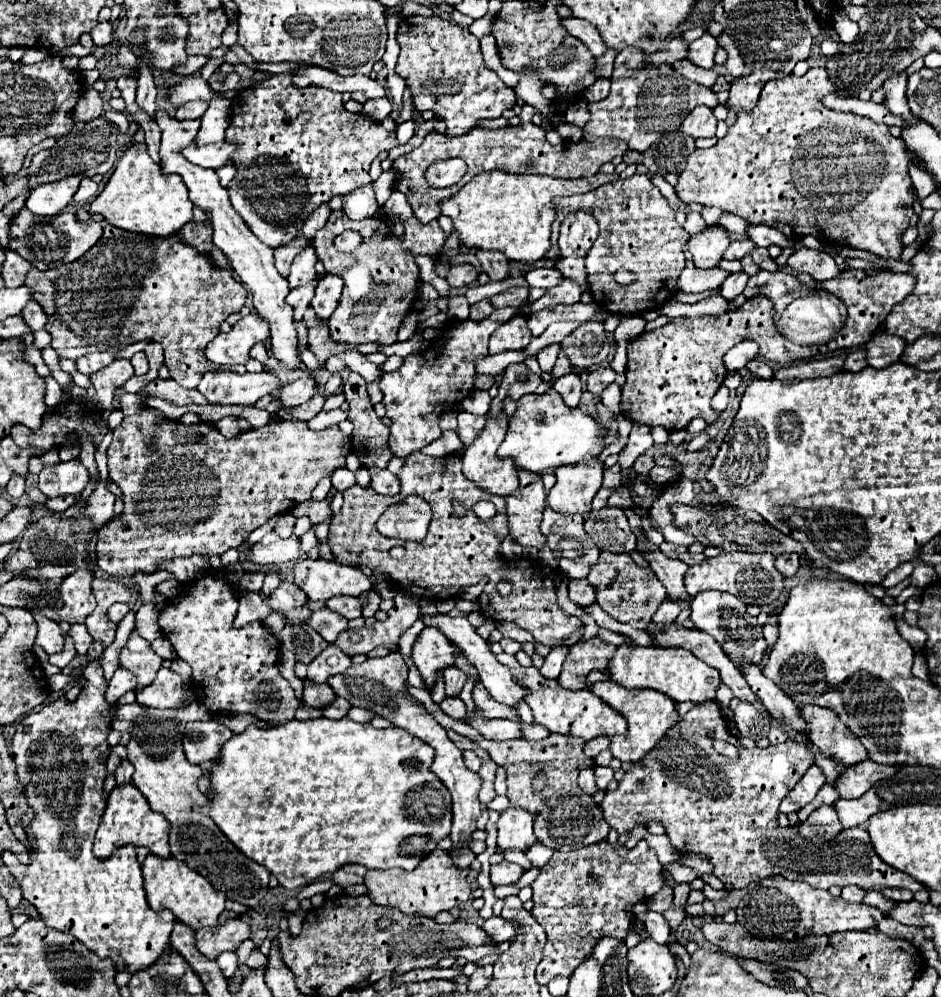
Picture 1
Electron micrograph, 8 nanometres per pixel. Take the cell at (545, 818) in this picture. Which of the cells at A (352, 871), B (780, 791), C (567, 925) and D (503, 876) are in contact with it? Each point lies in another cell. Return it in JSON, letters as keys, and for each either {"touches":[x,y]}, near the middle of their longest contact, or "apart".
{"A":"apart","B":{"touches":[604,817]},"C":{"touches":[580,847]},"D":"apart"}

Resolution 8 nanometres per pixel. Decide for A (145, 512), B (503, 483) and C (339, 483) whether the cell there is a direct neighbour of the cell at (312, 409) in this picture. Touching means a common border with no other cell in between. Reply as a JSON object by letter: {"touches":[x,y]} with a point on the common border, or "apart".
{"A":{"touches":[290,419]},"B":"apart","C":"apart"}

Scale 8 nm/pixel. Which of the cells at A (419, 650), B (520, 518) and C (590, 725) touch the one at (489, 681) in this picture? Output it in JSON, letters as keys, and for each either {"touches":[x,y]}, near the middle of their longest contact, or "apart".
{"A":{"touches":[444,636]},"B":"apart","C":{"touches":[520,686]}}

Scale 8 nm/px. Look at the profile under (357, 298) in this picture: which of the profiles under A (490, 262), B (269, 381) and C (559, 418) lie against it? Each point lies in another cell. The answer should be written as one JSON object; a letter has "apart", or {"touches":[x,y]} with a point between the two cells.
{"A":"apart","B":"apart","C":"apart"}

